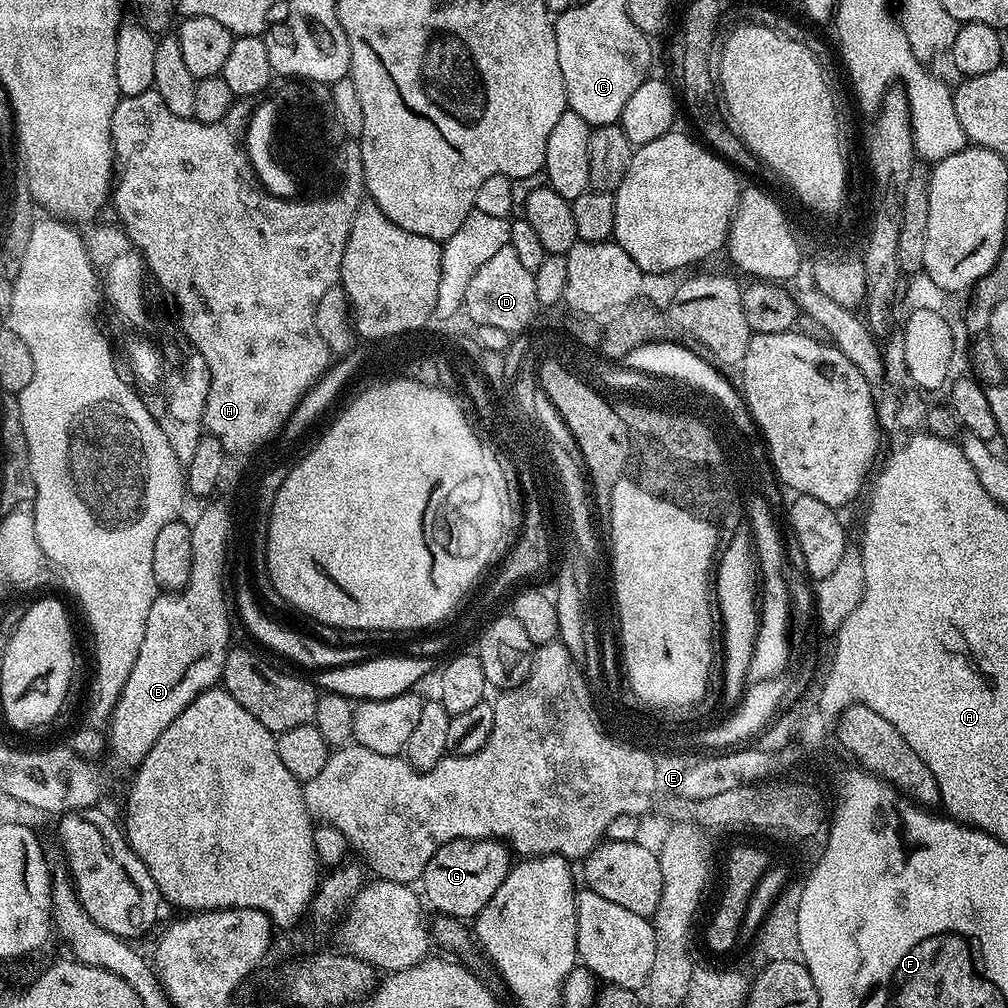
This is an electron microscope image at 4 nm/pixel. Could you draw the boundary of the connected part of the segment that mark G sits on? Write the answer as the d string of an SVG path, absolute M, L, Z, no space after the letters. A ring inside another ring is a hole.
M455 840L446 842L430 858L422 877L423 895L448 918L471 921L494 898L498 886L508 877L510 852L498 840Z

